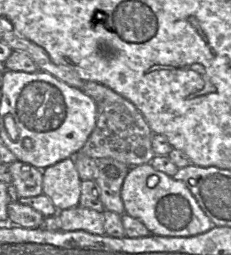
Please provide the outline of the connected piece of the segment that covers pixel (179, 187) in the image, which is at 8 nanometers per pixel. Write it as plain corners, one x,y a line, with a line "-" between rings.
150,163
130,167
122,184
121,199
125,213
141,221
151,235
192,237
215,226
182,181
154,169

